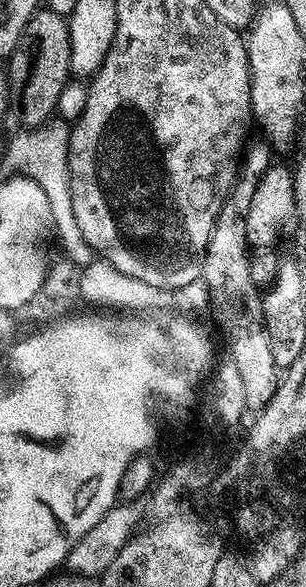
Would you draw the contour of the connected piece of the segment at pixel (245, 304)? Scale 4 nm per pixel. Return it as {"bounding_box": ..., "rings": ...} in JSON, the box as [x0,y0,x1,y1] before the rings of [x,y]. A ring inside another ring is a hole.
{"bounding_box":[201,144,279,411],"rings":[[[250,144],[244,150],[243,160],[233,188],[225,196],[219,215],[213,224],[211,239],[207,243],[205,262],[201,268],[204,283],[209,292],[208,308],[217,320],[217,329],[229,348],[228,360],[233,361],[239,371],[249,411],[260,411],[273,398],[277,390],[279,370],[275,359],[271,359],[269,333],[265,330],[265,309],[259,288],[251,279],[249,270],[250,254],[245,254],[245,220],[247,211],[251,211],[251,199],[255,197],[255,187],[262,175],[271,166],[268,144]]]}

